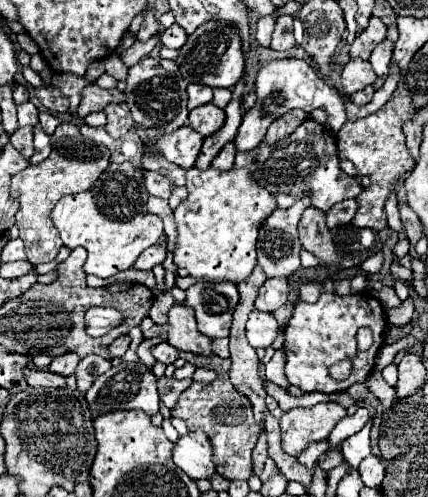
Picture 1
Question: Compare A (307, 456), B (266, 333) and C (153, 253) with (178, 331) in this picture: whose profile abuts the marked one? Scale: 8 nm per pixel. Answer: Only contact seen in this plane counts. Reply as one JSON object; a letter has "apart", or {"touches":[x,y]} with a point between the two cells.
{"A":"apart","B":"apart","C":"apart"}

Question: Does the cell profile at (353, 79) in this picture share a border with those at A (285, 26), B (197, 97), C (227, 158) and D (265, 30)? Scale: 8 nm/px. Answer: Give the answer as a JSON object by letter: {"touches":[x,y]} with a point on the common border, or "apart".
{"A":"apart","B":"apart","C":"apart","D":"apart"}

